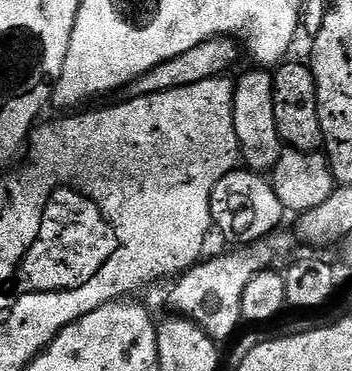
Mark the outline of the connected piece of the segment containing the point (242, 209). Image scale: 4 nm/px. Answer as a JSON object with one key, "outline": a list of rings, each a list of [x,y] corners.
{"outline":[[[235,170],[224,174],[220,182],[216,182],[216,190],[212,190],[212,224],[226,240],[231,240],[231,245],[245,246],[254,244],[258,240],[265,240],[267,236],[279,231],[278,224],[284,217],[284,209],[280,198],[276,196],[273,183],[265,175],[249,170]]]}

